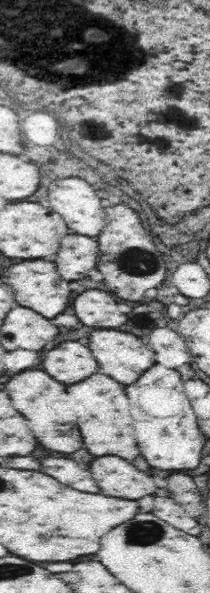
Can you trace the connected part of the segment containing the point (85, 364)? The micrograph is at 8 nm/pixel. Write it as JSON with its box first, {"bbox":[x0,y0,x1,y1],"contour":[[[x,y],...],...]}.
{"bbox":[43,341,99,385],"contour":[[[65,341],[59,347],[45,351],[43,359],[43,369],[65,385],[85,381],[89,375],[97,373],[99,367],[93,353],[79,341]]]}

